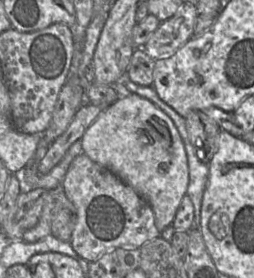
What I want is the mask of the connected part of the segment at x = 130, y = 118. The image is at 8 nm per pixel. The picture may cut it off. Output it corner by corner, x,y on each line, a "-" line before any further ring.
137,94
121,95
99,114
80,141
86,156
109,169
149,203
160,233
172,225
187,193
189,169
181,135
164,111

